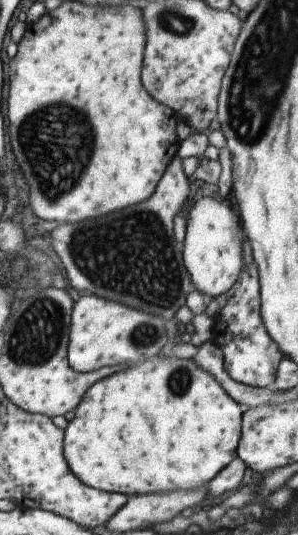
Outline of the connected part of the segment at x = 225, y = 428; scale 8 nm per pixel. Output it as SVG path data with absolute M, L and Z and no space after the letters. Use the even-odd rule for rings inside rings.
M157 357L146 359L142 363L134 364L134 367L128 367L124 371L116 371L114 375L98 381L96 385L92 384L90 389L82 396L77 408L73 411L73 418L66 424L63 430L62 453L64 461L74 474L84 485L96 488L105 492L116 492L131 495L148 495L148 493L166 493L166 491L186 491L186 489L200 489L206 487L206 484L220 471L228 465L232 459L236 458L237 443L240 437L241 412L238 402L234 401L223 389L216 383L216 379L208 373L204 373L200 367L194 365L192 357L187 359L177 357Z

